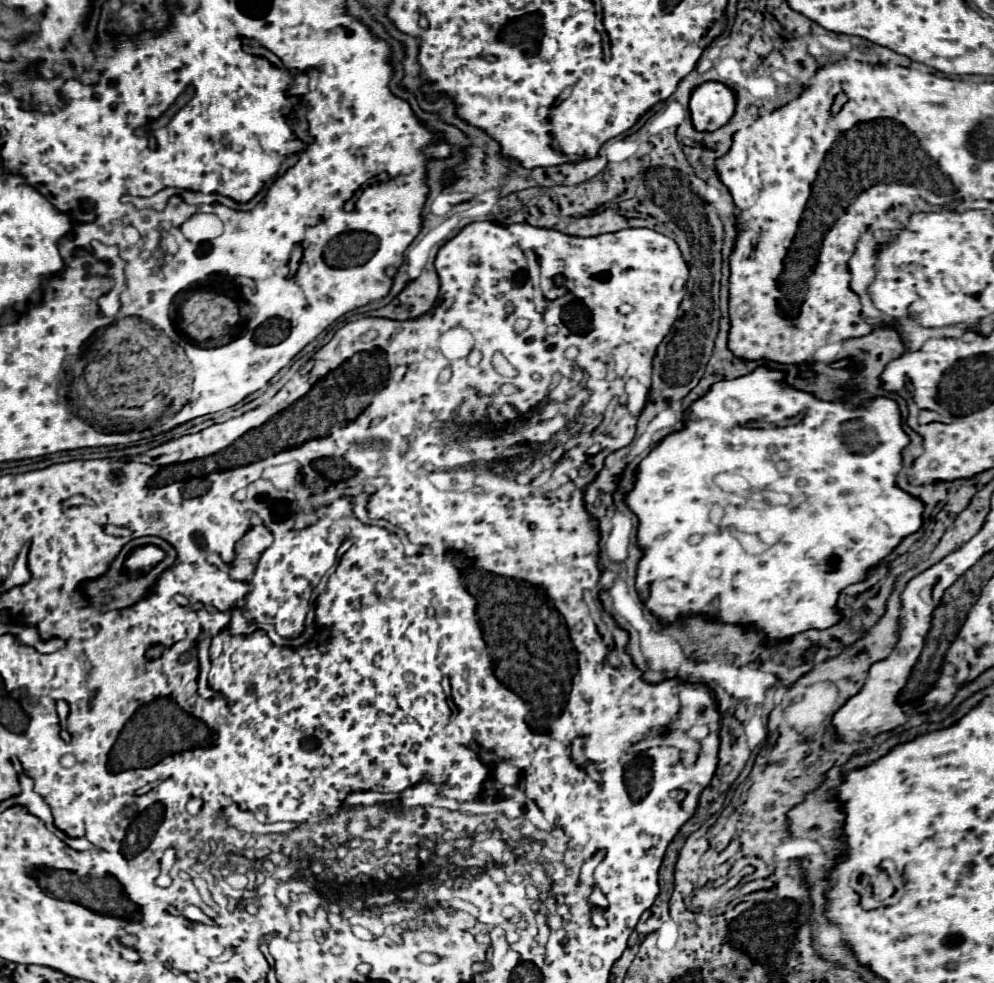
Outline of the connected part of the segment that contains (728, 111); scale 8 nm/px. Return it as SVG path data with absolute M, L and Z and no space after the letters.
M707 81L691 93L689 109L695 131L715 131L731 119L735 111L735 95L727 85Z

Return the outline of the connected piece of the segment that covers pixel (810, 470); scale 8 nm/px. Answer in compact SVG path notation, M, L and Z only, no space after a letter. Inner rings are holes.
M763 365L749 375L743 375L741 379L713 383L703 397L693 401L689 411L693 417L685 417L683 429L669 433L639 463L633 489L625 495L627 507L639 519L637 545L643 549L643 557L637 565L635 587L643 605L651 611L653 617L659 619L663 627L675 625L677 621L689 617L705 617L707 621L731 625L749 623L753 631L765 631L773 643L785 643L785 639L791 639L801 631L829 629L841 621L841 615L837 615L839 593L845 587L865 579L865 571L877 567L877 563L881 563L881 559L885 559L907 535L913 535L921 529L921 499L913 499L913 495L897 487L897 473L901 471L903 461L901 451L911 443L909 435L901 427L901 411L897 401L889 397L871 397L861 401L859 407L851 407L845 401L823 401L811 393L787 385L785 371ZM713 505L719 505L726 511L723 519L719 517L717 522L714 520L711 523L710 517L716 517L717 514L713 511ZM717 528L720 529L719 535L715 534ZM775 536L781 536L777 543Z

